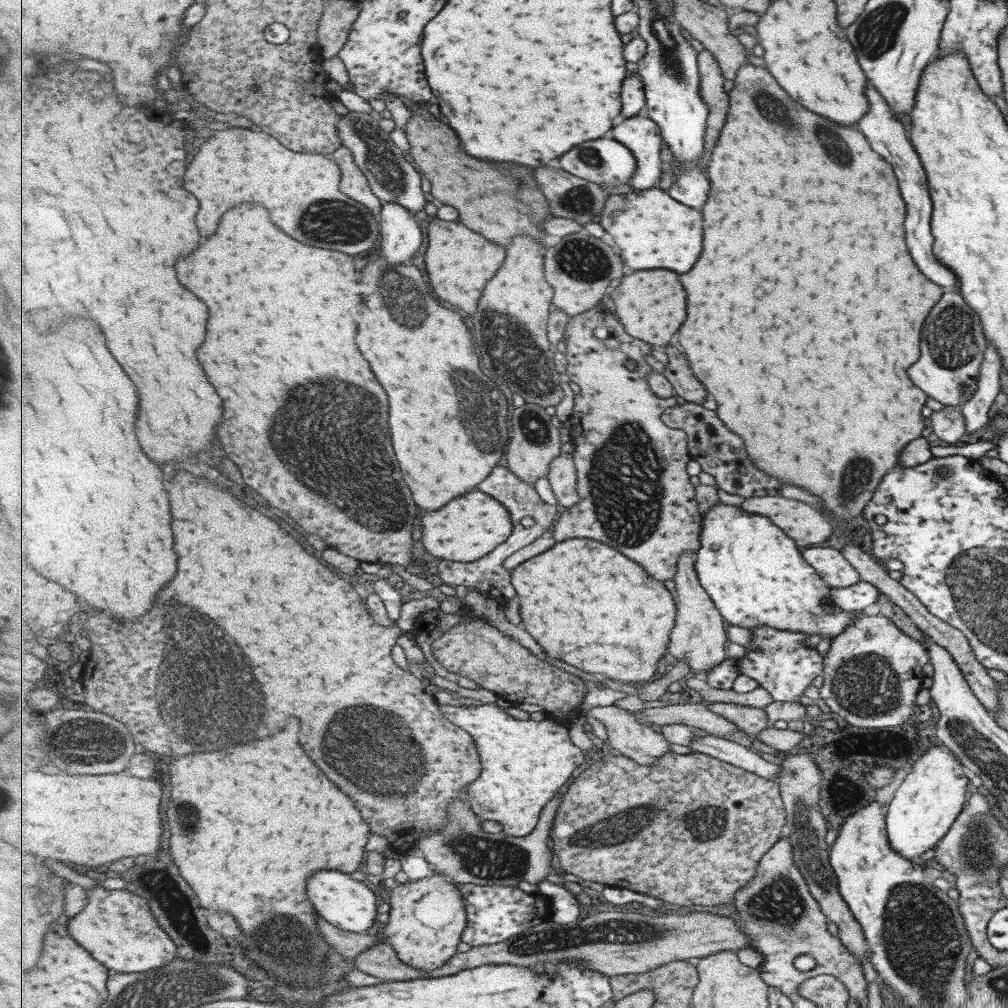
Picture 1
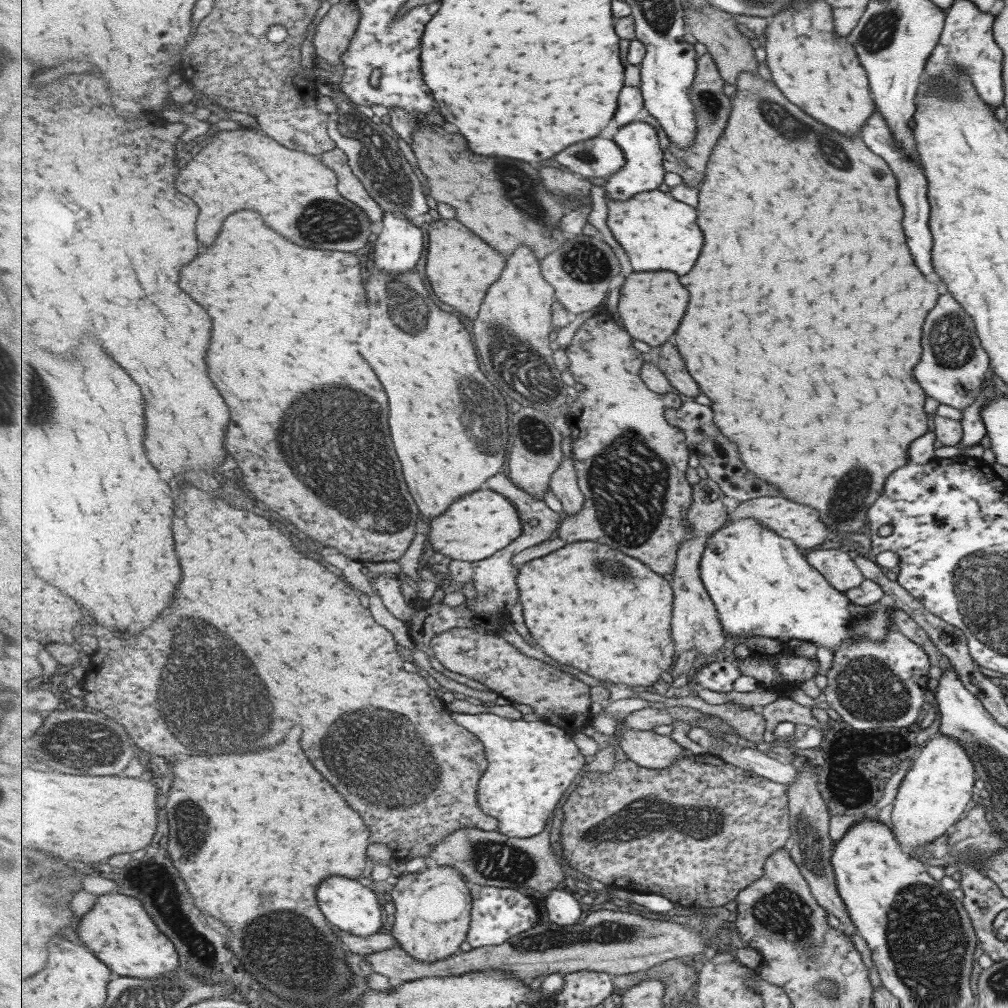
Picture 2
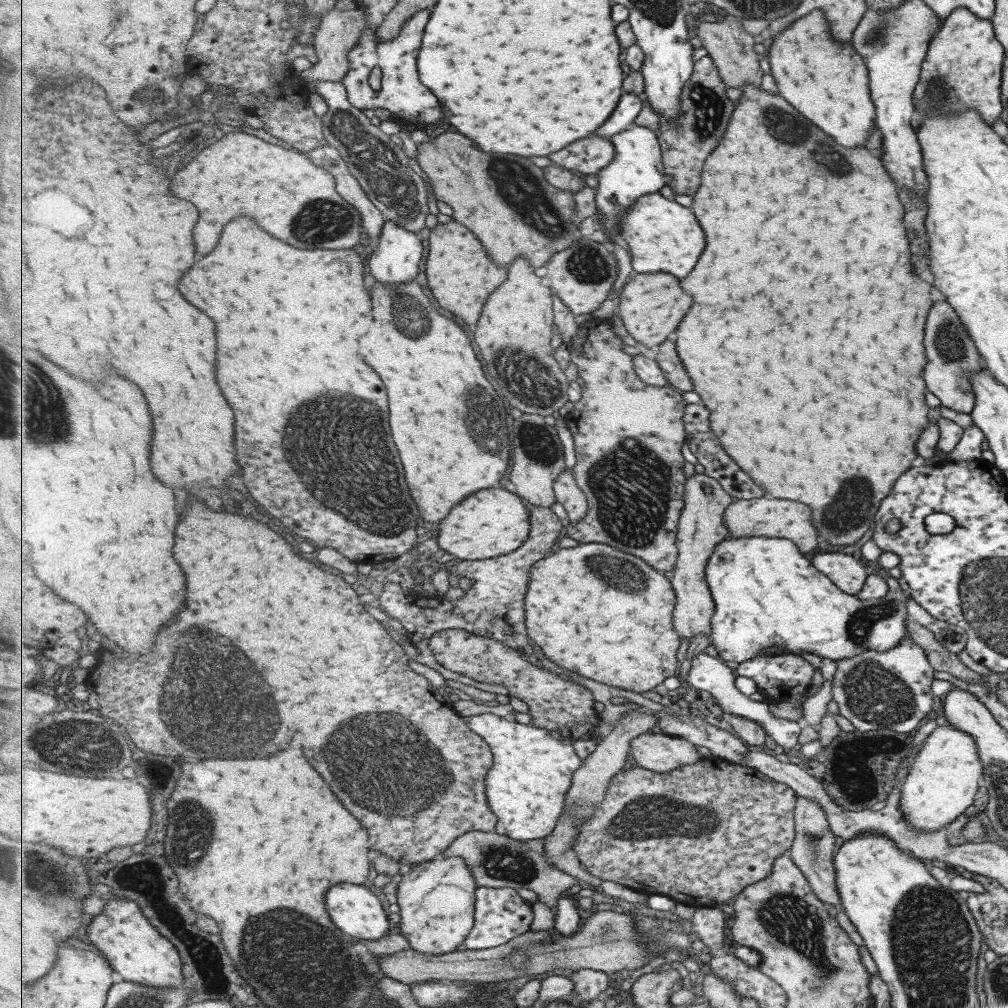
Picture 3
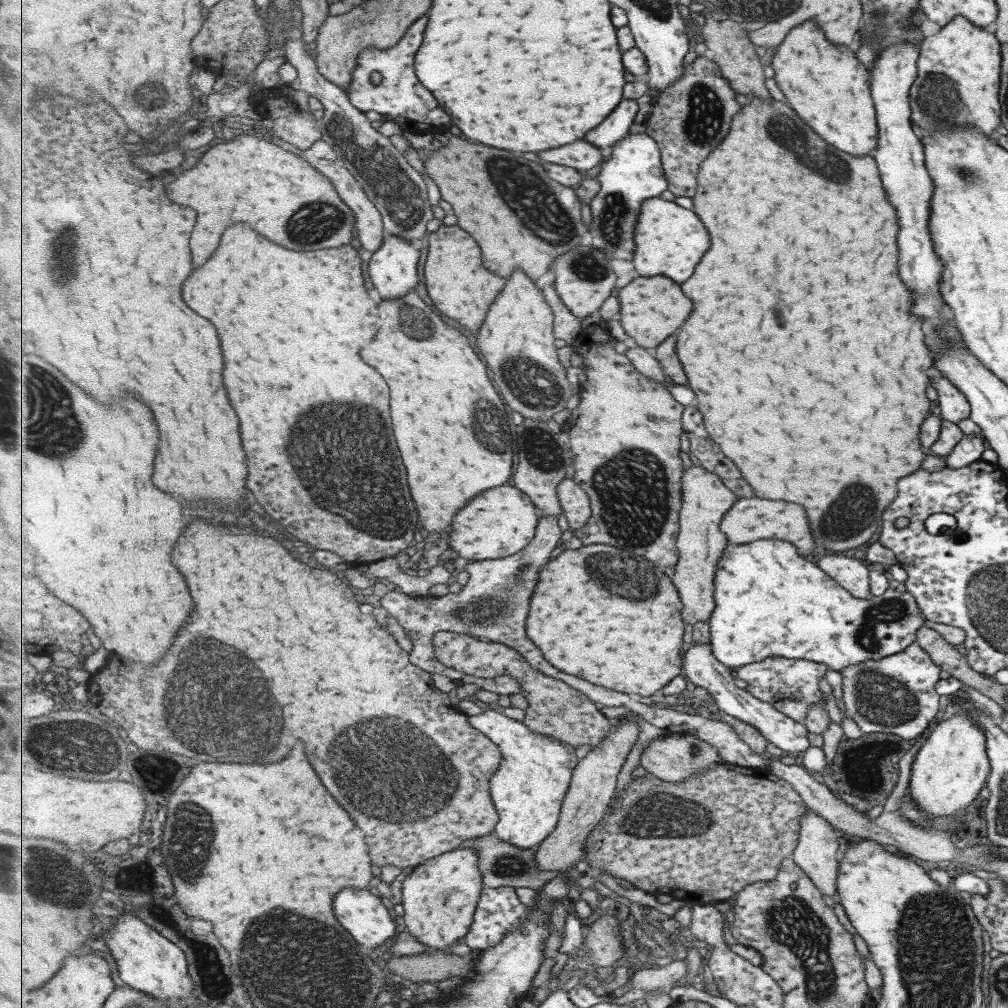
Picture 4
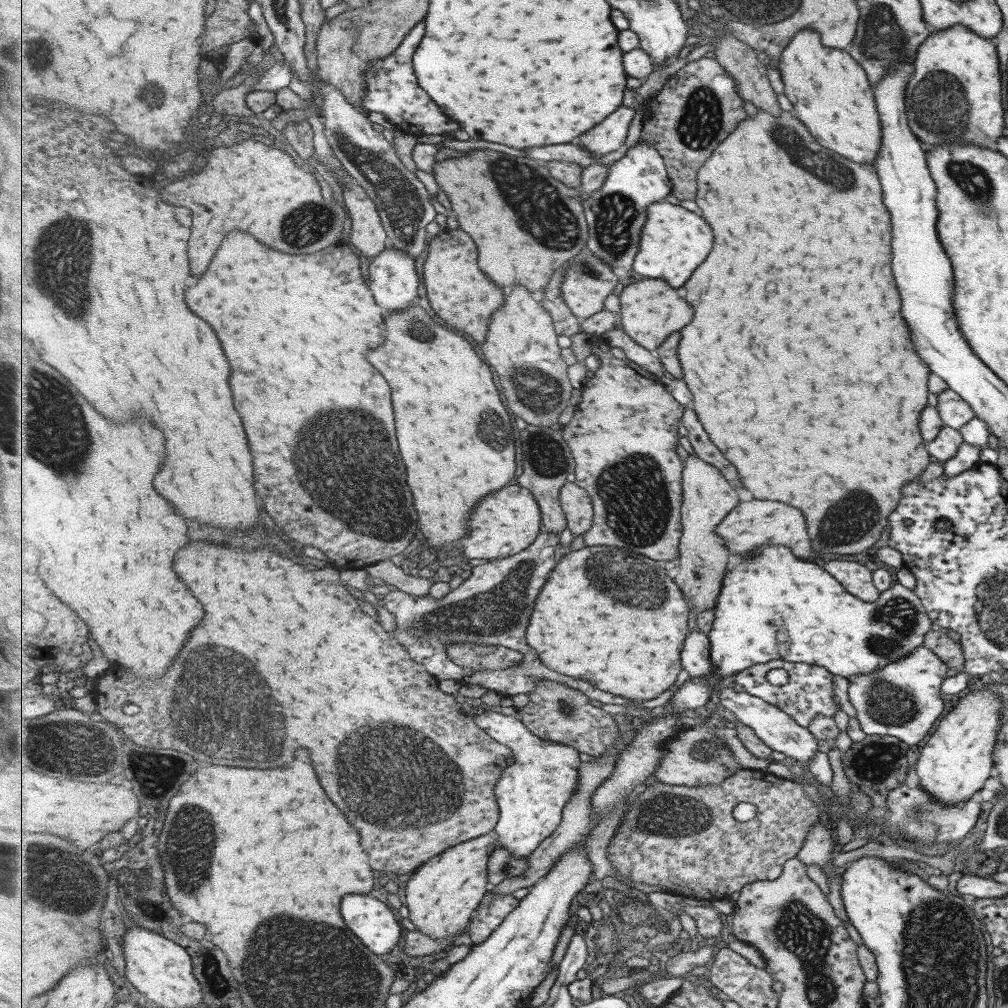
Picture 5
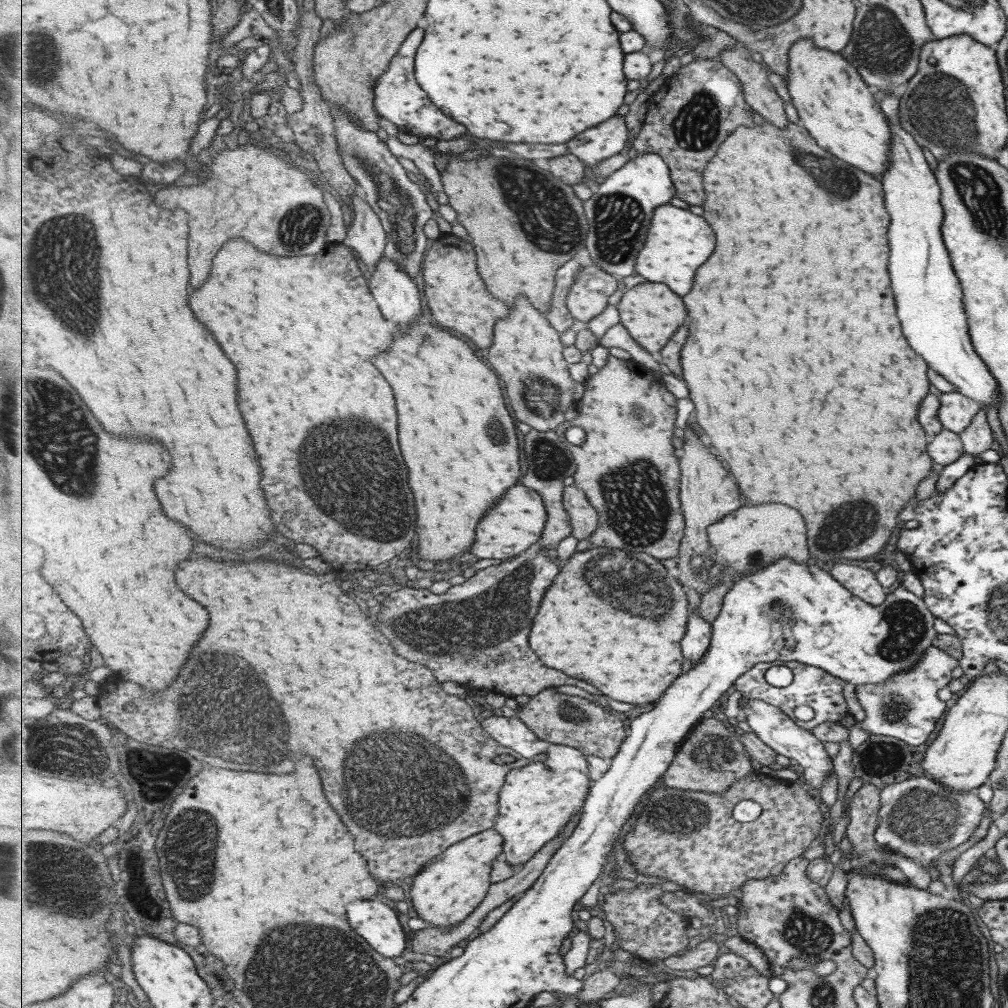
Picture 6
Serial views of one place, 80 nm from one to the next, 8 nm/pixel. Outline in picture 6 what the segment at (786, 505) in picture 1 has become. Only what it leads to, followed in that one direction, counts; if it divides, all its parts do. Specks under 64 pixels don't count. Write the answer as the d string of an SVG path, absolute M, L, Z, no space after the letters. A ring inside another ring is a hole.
M759 504L759 506L739 508L739 512L732 512L719 522L712 524L708 528L708 533L716 556L716 564L712 567L712 579L717 579L718 584L712 588L711 592L701 596L698 610L711 624L721 614L725 598L737 579L769 566L781 556L793 558L797 564L805 563L809 558L807 544L805 544L803 518L799 516L799 512L783 504ZM727 568L733 568L733 573L727 574L725 572Z

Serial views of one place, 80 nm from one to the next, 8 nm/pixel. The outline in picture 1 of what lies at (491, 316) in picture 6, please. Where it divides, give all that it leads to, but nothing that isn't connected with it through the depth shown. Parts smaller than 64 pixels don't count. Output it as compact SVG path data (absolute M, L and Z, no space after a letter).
M433 218L428 226L428 247L425 252L427 272L431 275L431 284L437 298L447 300L467 312L475 312L481 292L487 282L499 272L506 262L505 248L487 240L482 234L469 230L461 222L447 222Z

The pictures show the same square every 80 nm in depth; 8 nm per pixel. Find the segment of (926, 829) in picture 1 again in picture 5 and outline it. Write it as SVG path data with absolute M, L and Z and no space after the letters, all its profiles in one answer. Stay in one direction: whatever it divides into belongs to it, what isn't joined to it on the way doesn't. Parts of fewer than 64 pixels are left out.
M976 682L976 687L971 689L965 697L961 697L957 705L939 721L935 731L928 735L929 739L920 749L916 762L912 763L915 774L919 778L918 786L939 804L960 804L977 796L983 782L994 774L992 748L1000 735L999 730L1002 725L999 723L999 710L1002 711L1003 708L998 694L984 690L982 685Z

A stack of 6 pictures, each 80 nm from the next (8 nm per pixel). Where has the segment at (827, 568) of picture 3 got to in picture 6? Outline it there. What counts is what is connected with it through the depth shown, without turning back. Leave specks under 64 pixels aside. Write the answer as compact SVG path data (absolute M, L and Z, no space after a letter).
M835 563L829 566L828 572L836 581L840 581L853 596L867 604L877 606L884 601L886 591L869 569L851 564Z

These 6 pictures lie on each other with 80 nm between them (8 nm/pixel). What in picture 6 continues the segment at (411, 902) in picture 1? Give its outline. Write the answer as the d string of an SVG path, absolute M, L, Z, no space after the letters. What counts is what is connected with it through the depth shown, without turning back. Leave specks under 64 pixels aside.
M495 828L471 836L454 847L450 847L440 858L437 858L424 867L413 878L410 888L410 897L418 918L429 922L430 926L448 928L462 923L477 907L484 902L490 892L492 872L495 862L504 854L505 840Z

